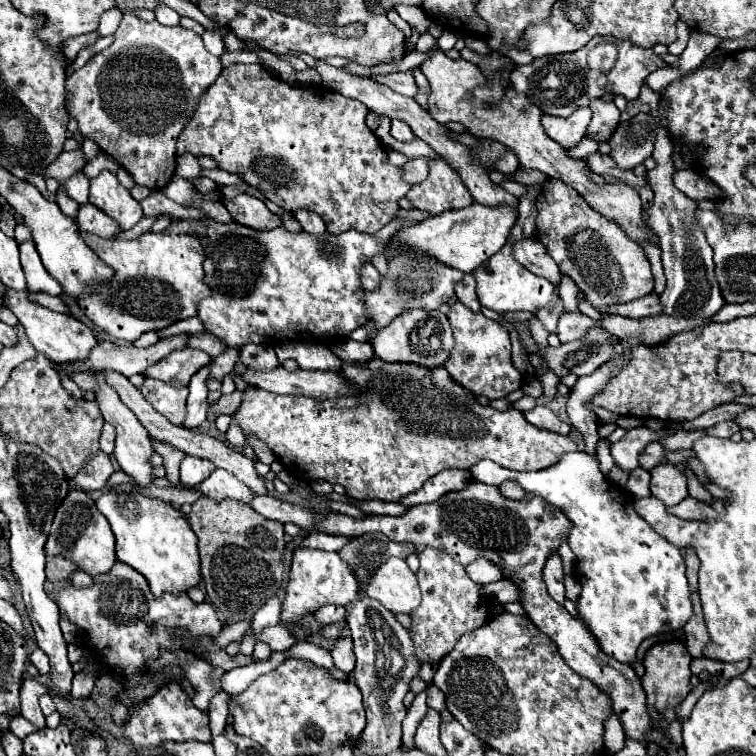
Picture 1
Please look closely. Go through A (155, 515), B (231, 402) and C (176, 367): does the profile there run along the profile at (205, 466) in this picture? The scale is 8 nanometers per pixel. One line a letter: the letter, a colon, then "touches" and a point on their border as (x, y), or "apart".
A: apart
B: apart
C: apart

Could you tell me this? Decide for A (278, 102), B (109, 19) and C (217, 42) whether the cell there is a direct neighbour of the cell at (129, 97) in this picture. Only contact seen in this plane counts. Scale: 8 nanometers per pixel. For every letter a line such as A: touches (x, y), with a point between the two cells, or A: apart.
A: touches (194, 112)
B: touches (119, 23)
C: touches (207, 49)

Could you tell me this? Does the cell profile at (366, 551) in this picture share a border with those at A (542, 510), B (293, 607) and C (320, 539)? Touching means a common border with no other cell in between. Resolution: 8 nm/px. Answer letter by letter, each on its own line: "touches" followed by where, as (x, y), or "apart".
A: touches (389, 538)
B: touches (352, 569)
C: touches (347, 543)

